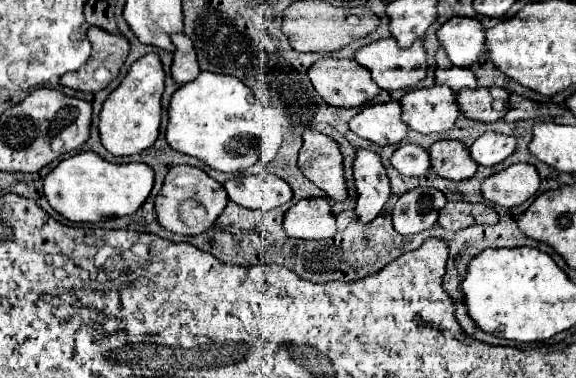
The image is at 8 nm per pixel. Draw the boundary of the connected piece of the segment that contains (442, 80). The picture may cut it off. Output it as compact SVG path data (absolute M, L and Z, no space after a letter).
M439 48L437 52L437 70L435 70L435 82L449 86L453 92L459 92L461 88L477 88L477 78L469 68L459 68L451 64L447 58L447 52Z

